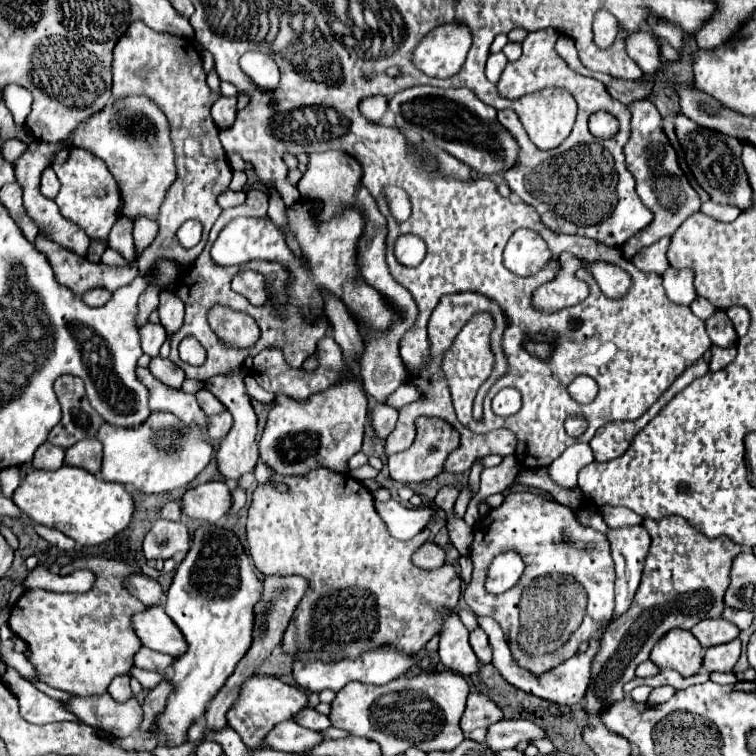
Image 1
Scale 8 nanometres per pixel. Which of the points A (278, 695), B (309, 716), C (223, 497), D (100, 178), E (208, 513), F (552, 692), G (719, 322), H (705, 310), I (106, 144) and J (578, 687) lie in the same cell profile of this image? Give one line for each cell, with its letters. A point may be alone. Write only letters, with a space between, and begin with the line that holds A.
A
B
C E
D
F J
G
H
I

